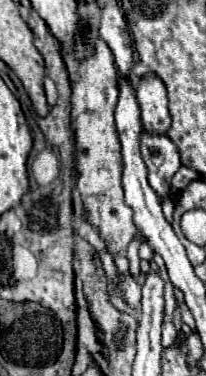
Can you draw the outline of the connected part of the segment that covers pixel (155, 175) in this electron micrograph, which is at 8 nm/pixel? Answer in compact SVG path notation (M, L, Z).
M142 132L140 144L148 166L150 186L158 194L158 200L170 198L170 180L182 166L176 144L168 136L154 136L148 132Z

